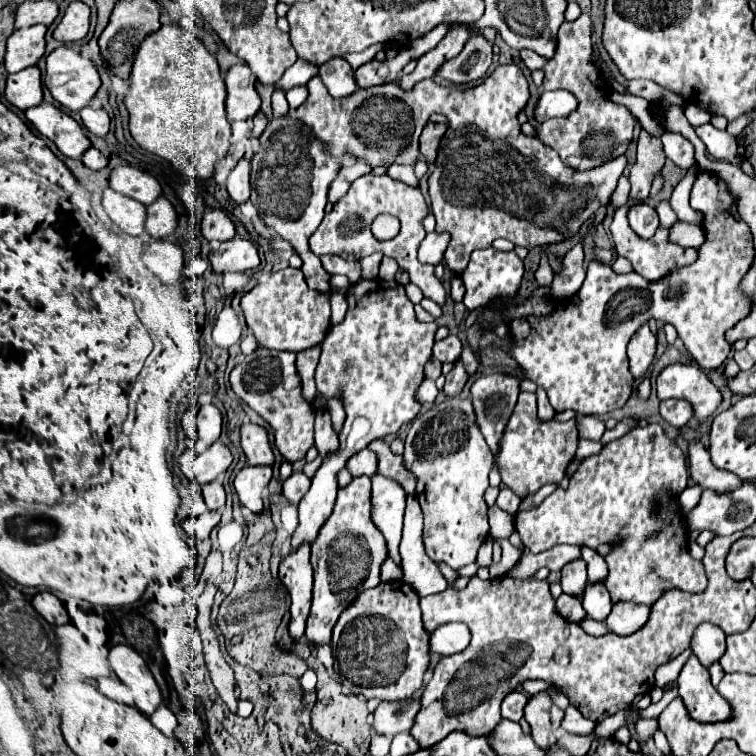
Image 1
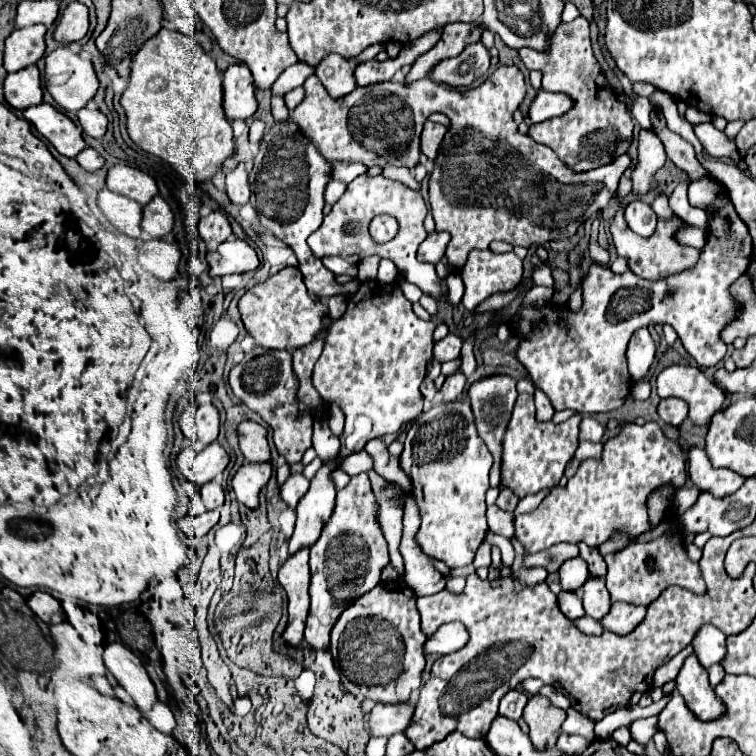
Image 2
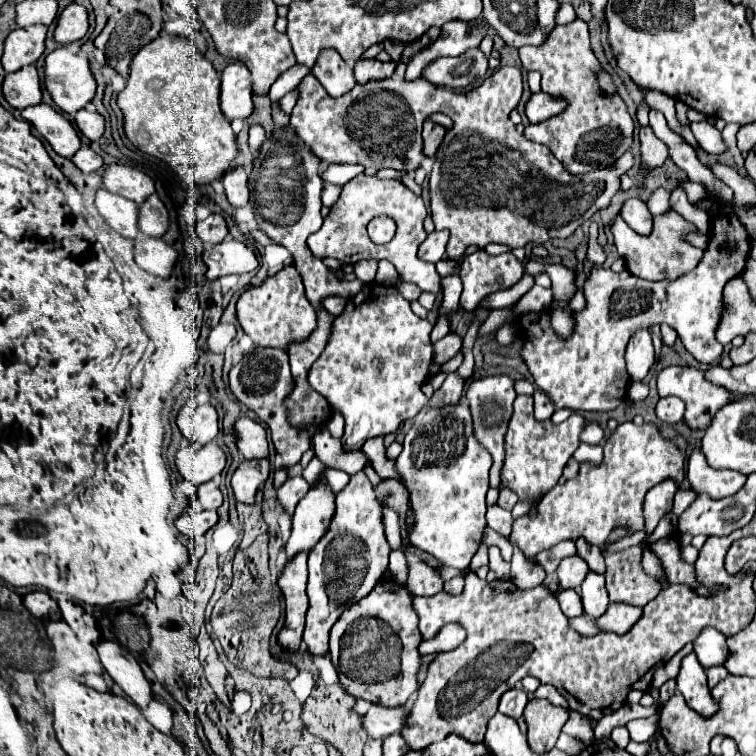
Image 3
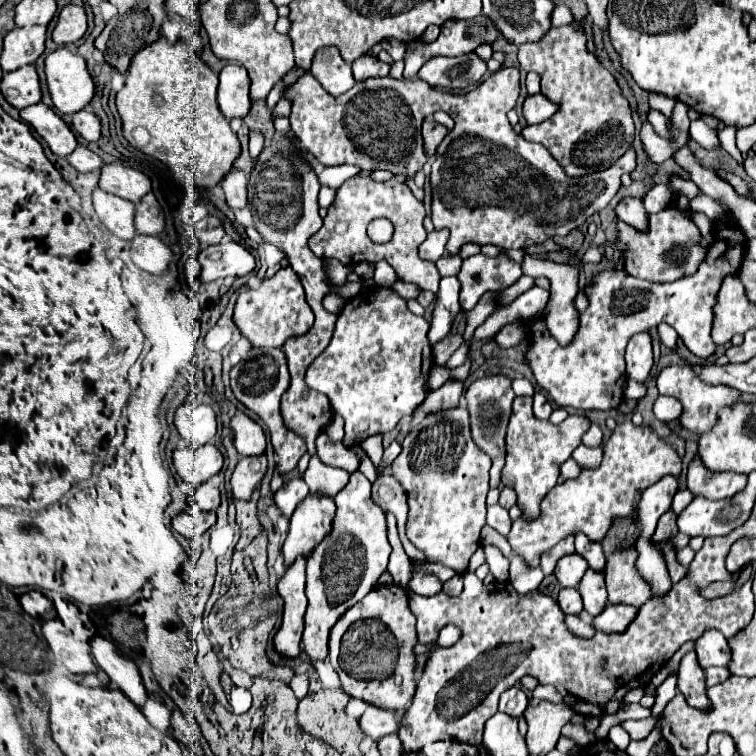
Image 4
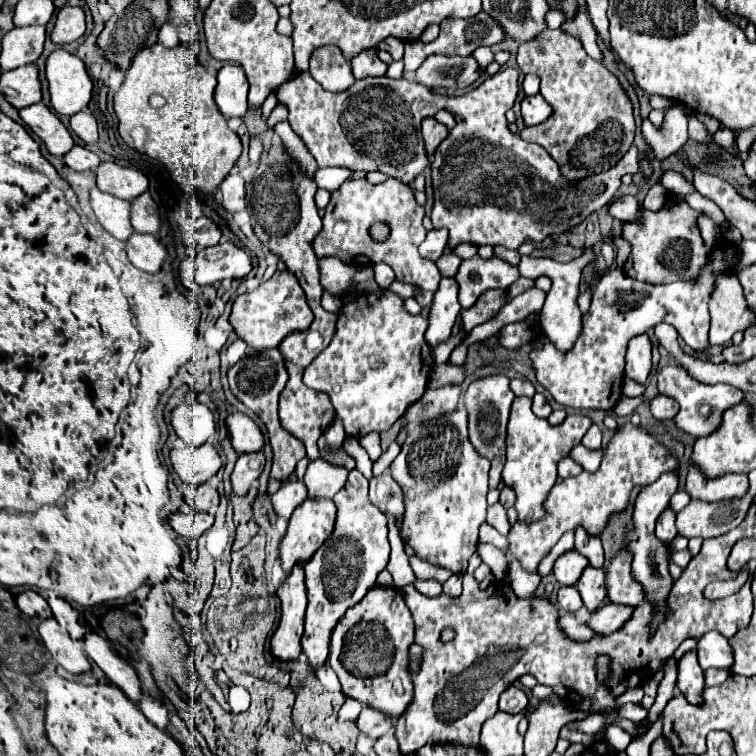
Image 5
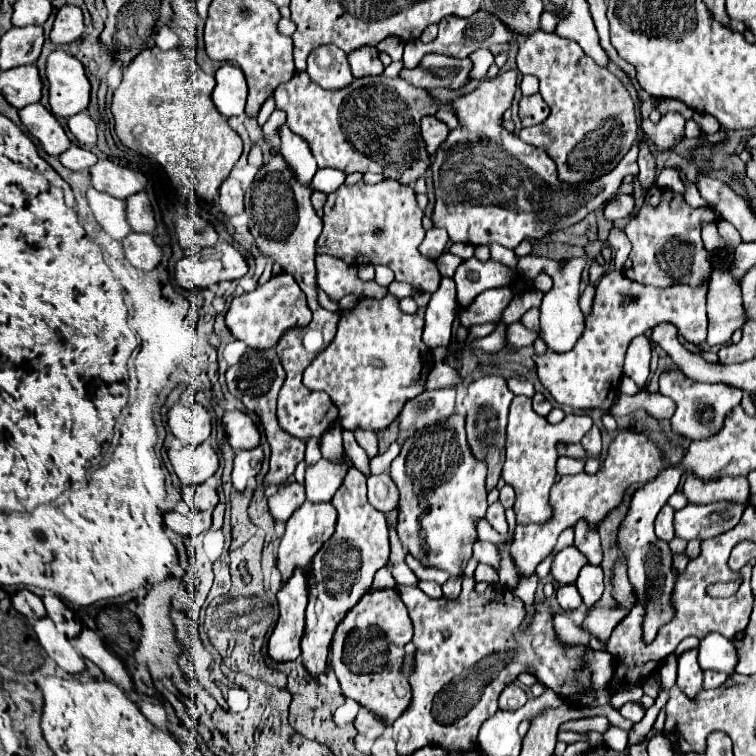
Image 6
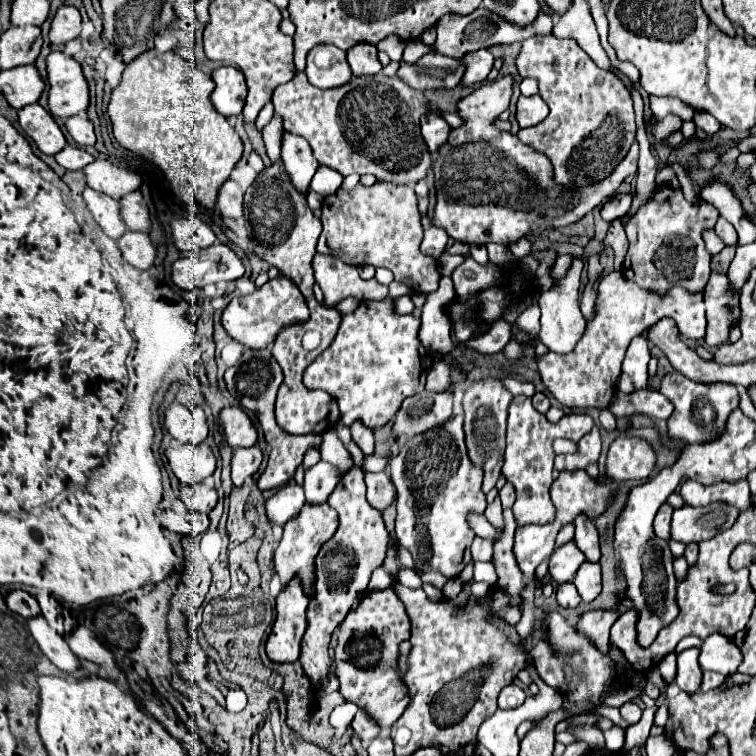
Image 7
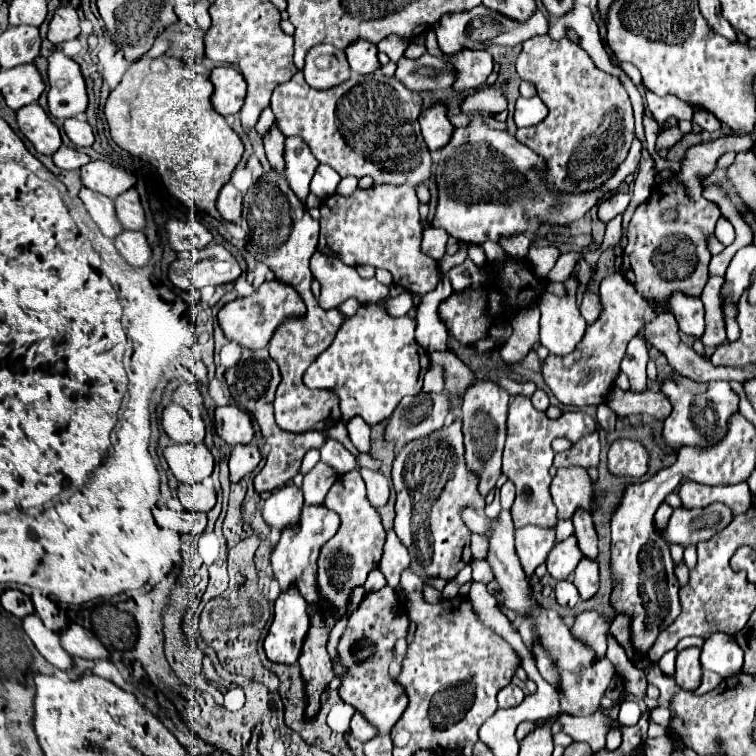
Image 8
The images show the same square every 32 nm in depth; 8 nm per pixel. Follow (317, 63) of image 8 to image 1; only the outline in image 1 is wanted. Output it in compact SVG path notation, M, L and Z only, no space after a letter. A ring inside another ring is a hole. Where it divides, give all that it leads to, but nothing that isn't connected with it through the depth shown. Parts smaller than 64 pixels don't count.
M334 56L328 62L320 64L318 66L318 76L322 78L326 90L334 98L344 98L344 96L352 94L358 88L356 80L354 80L352 66L340 56Z

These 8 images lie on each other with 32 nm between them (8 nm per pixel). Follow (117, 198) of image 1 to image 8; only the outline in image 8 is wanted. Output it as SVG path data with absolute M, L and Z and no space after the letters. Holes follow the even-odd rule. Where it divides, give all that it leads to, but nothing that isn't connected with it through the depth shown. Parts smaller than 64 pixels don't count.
M82 188L78 192L78 198L82 200L86 212L90 214L90 218L96 222L96 226L100 228L100 232L108 238L114 238L116 234L120 234L124 228L120 226L120 222L116 220L114 208L112 208L112 200L108 196L96 194L88 188Z

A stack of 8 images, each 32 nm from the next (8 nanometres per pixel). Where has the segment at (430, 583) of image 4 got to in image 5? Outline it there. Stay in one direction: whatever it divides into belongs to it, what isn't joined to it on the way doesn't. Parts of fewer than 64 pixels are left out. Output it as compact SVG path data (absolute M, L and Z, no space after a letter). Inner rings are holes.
M416 580L414 586L426 596L440 596L442 594L442 584L438 584L436 580Z

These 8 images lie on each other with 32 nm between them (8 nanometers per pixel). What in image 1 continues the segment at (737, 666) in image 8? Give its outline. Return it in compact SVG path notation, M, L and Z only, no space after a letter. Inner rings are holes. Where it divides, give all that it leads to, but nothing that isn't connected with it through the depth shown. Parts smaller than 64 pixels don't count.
M702 624L692 638L692 652L696 654L696 658L700 660L702 666L710 666L714 662L718 662L724 652L726 652L726 634L720 632L720 628L716 628L714 624Z

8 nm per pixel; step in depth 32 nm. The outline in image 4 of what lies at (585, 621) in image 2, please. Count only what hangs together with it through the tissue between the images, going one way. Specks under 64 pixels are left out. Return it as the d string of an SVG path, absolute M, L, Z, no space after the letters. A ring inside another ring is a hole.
M564 616L564 624L566 624L566 628L574 634L574 636L578 636L578 638L592 638L594 634L596 634L596 630L592 628L592 624L590 622L584 622L584 620L580 620L578 616Z

